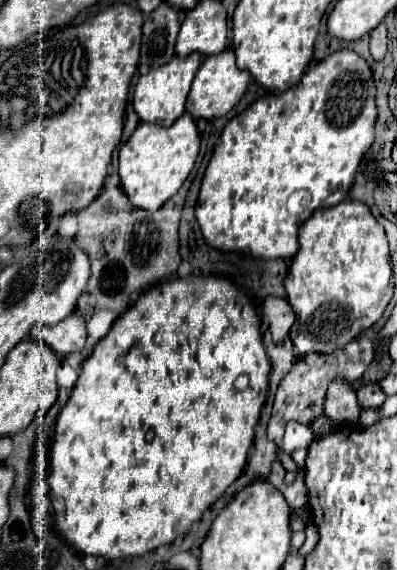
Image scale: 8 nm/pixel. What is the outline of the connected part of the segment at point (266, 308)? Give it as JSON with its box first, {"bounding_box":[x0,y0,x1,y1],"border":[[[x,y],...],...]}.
{"bounding_box":[261,296,295,344],"border":[[[267,296],[267,298],[263,300],[261,312],[263,312],[263,316],[269,320],[269,332],[271,332],[271,336],[273,336],[273,342],[275,342],[275,344],[283,342],[285,336],[289,334],[289,328],[291,328],[293,322],[295,322],[295,314],[293,314],[293,310],[289,308],[287,300],[277,298],[277,296]]]}

